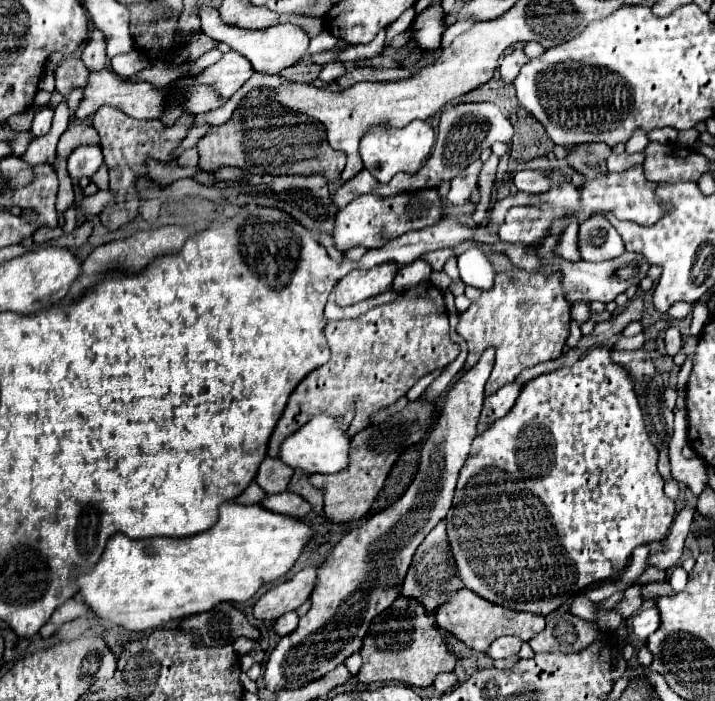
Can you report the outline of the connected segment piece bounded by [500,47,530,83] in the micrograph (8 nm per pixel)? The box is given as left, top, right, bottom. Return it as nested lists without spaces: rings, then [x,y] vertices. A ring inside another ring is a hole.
[[[522,47],[514,49],[510,55],[506,55],[506,57],[500,61],[500,75],[502,75],[502,79],[504,79],[506,83],[512,83],[512,81],[518,77],[520,69],[522,69],[528,61],[530,61],[530,59],[528,59],[526,53],[522,51]]]

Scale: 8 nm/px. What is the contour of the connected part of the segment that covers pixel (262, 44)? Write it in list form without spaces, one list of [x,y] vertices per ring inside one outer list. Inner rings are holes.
[[[202,5],[200,7],[200,19],[202,19],[202,33],[206,33],[208,37],[230,45],[232,50],[240,53],[252,63],[255,72],[270,73],[270,75],[280,75],[282,69],[292,67],[294,63],[298,63],[308,49],[310,37],[306,35],[306,31],[298,25],[274,25],[274,27],[266,27],[262,30],[240,29],[236,25],[228,25],[222,21],[220,13],[212,7]]]

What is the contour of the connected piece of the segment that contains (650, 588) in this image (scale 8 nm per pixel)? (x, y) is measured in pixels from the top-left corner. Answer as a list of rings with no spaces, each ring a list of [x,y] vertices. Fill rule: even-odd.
[[[652,581],[642,587],[642,599],[658,599],[662,595],[676,595],[668,581]]]

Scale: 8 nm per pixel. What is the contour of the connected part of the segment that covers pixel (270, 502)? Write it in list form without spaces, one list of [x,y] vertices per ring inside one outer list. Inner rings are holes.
[[[278,493],[278,495],[268,495],[262,503],[262,507],[282,513],[282,515],[292,515],[292,517],[304,517],[310,513],[310,503],[298,497],[296,493]]]

